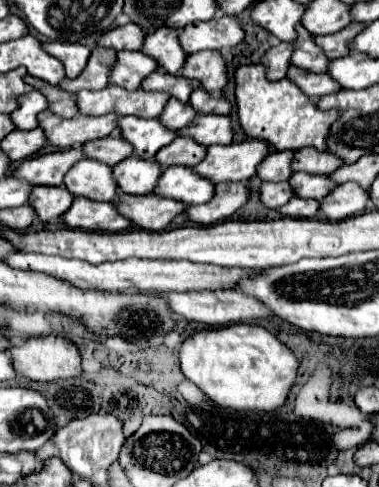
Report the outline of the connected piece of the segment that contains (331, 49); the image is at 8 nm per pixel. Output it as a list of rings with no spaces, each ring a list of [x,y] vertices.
[[[351,23],[347,25],[347,29],[341,29],[339,33],[333,35],[323,35],[323,37],[315,37],[315,43],[323,49],[323,53],[327,53],[329,59],[337,59],[349,53],[349,41],[355,39],[355,35],[363,29],[363,23]]]

